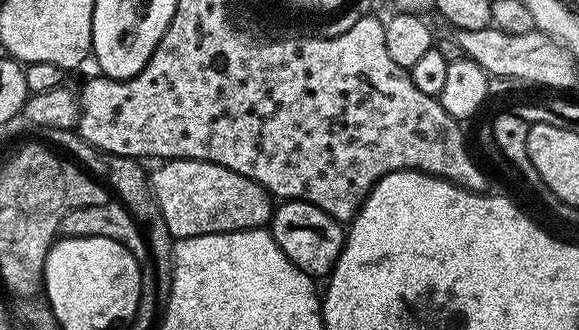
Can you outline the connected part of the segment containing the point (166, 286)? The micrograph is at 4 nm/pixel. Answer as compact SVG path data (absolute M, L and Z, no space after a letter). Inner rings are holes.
M53 128L50 136L51 143L61 153L67 154L75 163L83 166L93 176L99 178L113 193L118 195L119 203L126 206L126 210L136 219L136 225L140 228L140 234L148 244L152 260L156 264L156 290L161 297L167 298L172 292L172 249L174 241L166 226L166 218L162 218L162 210L152 193L149 173L139 159L134 156L122 154L110 154L106 150L96 148L90 142L80 137L79 131L71 128Z

